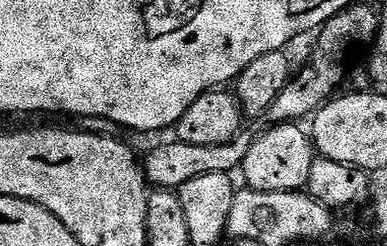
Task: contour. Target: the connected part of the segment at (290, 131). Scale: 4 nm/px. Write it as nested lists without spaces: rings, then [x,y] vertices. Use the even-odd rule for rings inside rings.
[[[275,124],[264,132],[260,138],[256,137],[249,148],[249,156],[245,156],[241,167],[241,175],[248,187],[261,192],[289,192],[290,190],[302,191],[309,180],[309,168],[313,168],[317,151],[311,141],[311,135],[306,129],[302,130],[299,124]]]

